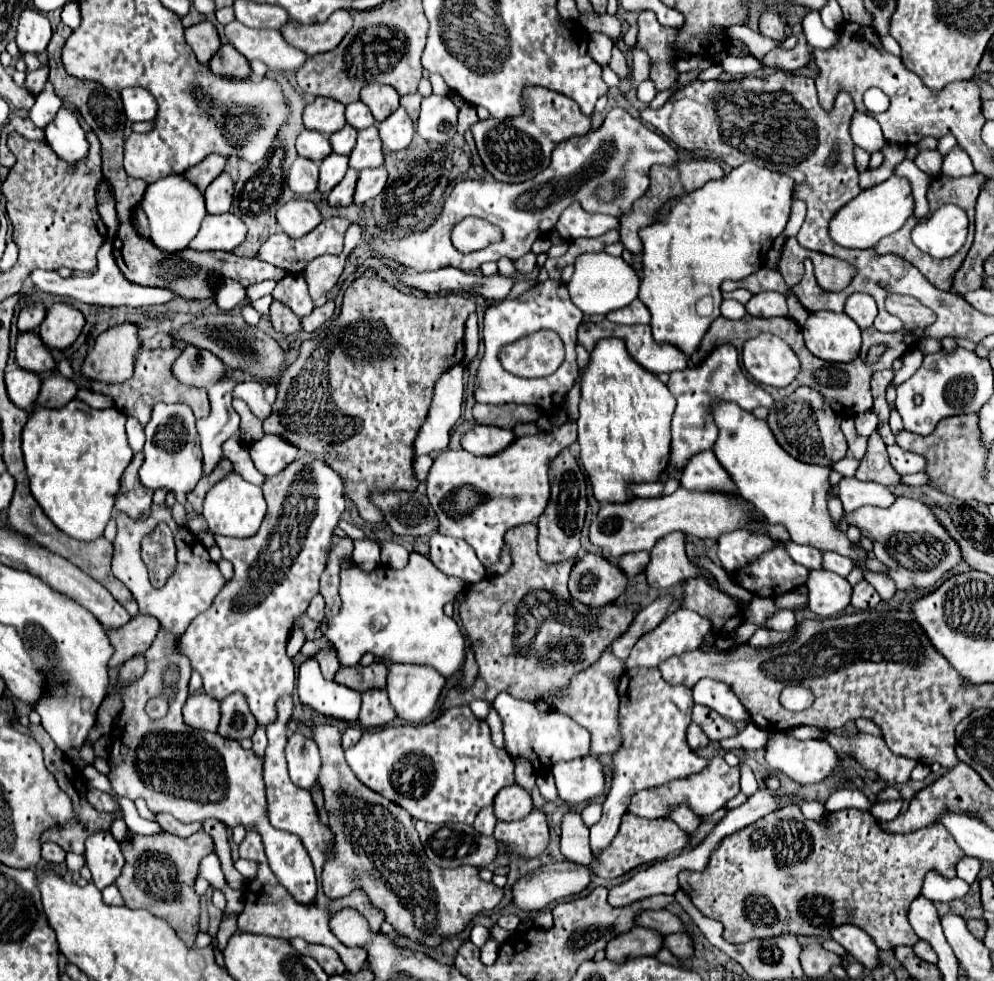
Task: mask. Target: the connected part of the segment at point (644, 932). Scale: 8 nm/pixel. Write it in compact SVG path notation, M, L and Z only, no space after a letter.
M636 926L606 946L606 958L612 962L626 962L638 956L654 956L662 948L662 936L656 930Z

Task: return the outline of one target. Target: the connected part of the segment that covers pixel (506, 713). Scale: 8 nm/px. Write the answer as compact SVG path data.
M498 694L492 706L502 718L504 750L512 756L512 760L526 758L534 766L534 770L540 772L540 770L552 770L552 766L560 760L574 760L590 752L592 734L564 712L538 710L536 702L516 700L508 694Z

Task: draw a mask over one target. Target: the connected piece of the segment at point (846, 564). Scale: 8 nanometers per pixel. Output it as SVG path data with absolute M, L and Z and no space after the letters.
M824 552L824 568L826 570L832 570L846 578L854 566L856 566L856 560L852 560L852 558L840 556L836 552Z

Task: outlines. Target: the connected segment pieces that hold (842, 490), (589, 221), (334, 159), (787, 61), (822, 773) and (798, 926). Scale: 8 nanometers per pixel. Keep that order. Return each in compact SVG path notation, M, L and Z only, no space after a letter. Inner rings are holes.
M842 478L838 484L838 496L844 504L844 512L852 512L864 504L890 506L894 502L894 494L888 486L878 482L860 482L858 478Z
M572 202L562 212L556 228L564 240L572 242L576 238L596 238L600 234L606 234L608 230L618 230L620 220L608 214L588 214L580 208L578 202Z
M330 154L320 164L320 180L318 180L318 192L328 194L346 174L348 170L348 156Z
M800 24L794 26L794 36L798 38L798 44L792 48L792 50L784 50L784 48L776 48L776 50L770 50L762 60L762 68L768 70L784 70L784 72L794 72L802 66L808 64L810 60L810 48L804 40L804 36L800 34Z
M772 734L772 740L766 746L766 760L772 768L784 772L798 784L818 784L832 776L840 766L842 760L838 758L836 750L830 748L826 740L796 740L790 734Z
M786 808L772 812L758 822L730 834L712 854L708 868L700 872L684 870L680 874L680 888L692 898L694 906L708 918L724 924L724 940L732 944L742 944L754 938L774 938L784 934L794 936L820 936L828 938L834 924L854 924L862 928L880 950L892 950L896 946L914 946L918 942L916 932L908 922L908 908L922 892L924 876L936 870L942 876L956 876L954 864L964 856L962 848L956 844L952 834L940 824L908 832L890 834L880 828L880 822L860 810L838 810L826 814L826 824L806 820L798 808ZM762 826L796 826L796 858L794 850L786 852L772 842L760 842Z

